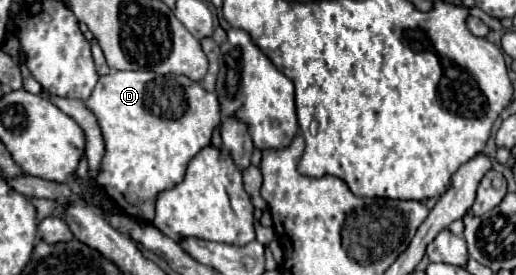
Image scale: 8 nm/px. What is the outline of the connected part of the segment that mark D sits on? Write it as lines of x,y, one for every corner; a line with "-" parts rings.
151,70
109,72
107,76
101,76
85,106
97,114
105,138
105,154
95,182
105,188
123,210
129,210
135,218
145,222
151,222
155,216
155,196
183,180
189,160
211,144
211,134
221,122
219,102
213,92
207,92
199,82
191,82
187,76
163,76

